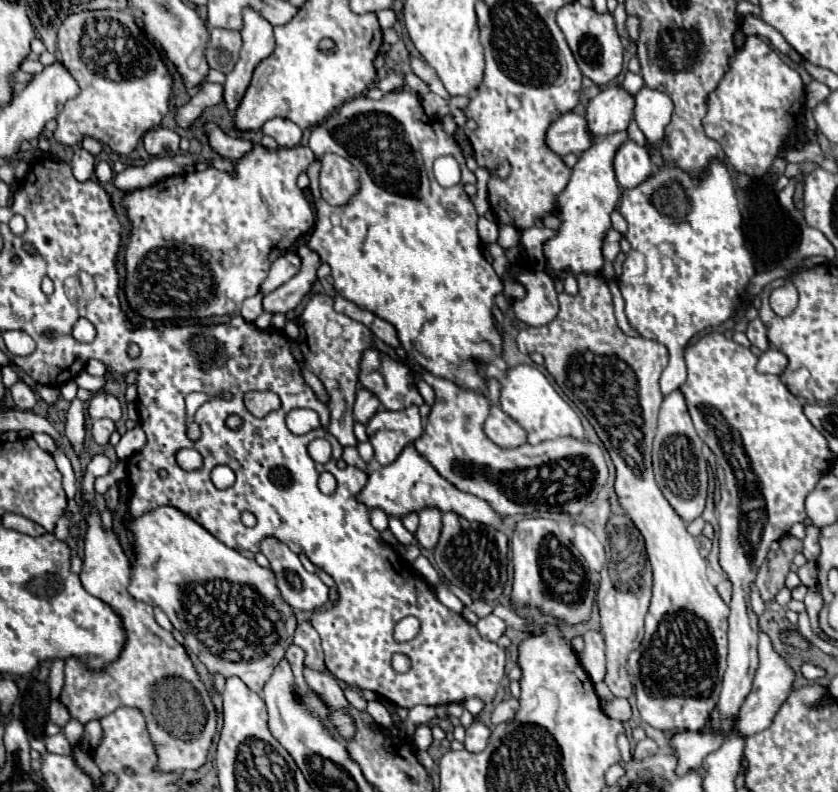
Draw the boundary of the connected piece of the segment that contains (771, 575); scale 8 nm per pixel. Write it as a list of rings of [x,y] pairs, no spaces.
[[[785,536],[779,540],[781,548],[777,552],[769,552],[767,560],[763,562],[759,574],[757,574],[757,588],[763,598],[763,602],[775,600],[777,592],[785,588],[787,572],[791,570],[791,560],[797,552],[801,552],[801,540],[795,536]]]

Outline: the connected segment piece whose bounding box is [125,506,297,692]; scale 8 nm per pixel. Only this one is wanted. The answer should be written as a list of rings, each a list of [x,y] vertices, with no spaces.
[[[159,506],[145,512],[139,518],[125,514],[125,526],[133,536],[135,548],[135,572],[131,576],[129,594],[151,606],[159,606],[185,636],[185,646],[197,654],[211,676],[237,676],[253,692],[261,692],[267,676],[271,676],[275,664],[281,662],[285,650],[293,642],[295,612],[289,604],[281,604],[281,592],[271,568],[261,568],[253,558],[241,556],[237,550],[227,548],[201,524],[173,506]]]

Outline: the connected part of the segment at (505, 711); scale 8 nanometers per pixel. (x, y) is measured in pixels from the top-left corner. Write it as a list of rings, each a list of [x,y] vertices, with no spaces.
[[[509,698],[509,700],[499,702],[499,704],[495,706],[493,714],[491,714],[493,726],[497,726],[497,724],[501,724],[501,722],[509,722],[509,720],[515,716],[517,708],[519,708],[519,702],[517,702],[515,698]]]

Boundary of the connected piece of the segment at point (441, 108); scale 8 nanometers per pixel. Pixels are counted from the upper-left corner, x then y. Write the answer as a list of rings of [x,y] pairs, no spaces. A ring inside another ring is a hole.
[[[427,92],[425,96],[421,96],[421,104],[423,104],[423,110],[425,110],[425,114],[427,116],[439,116],[439,118],[443,118],[445,114],[449,114],[451,110],[455,110],[455,108],[463,108],[465,104],[467,104],[467,98],[441,98],[441,96],[437,96],[435,92]]]

